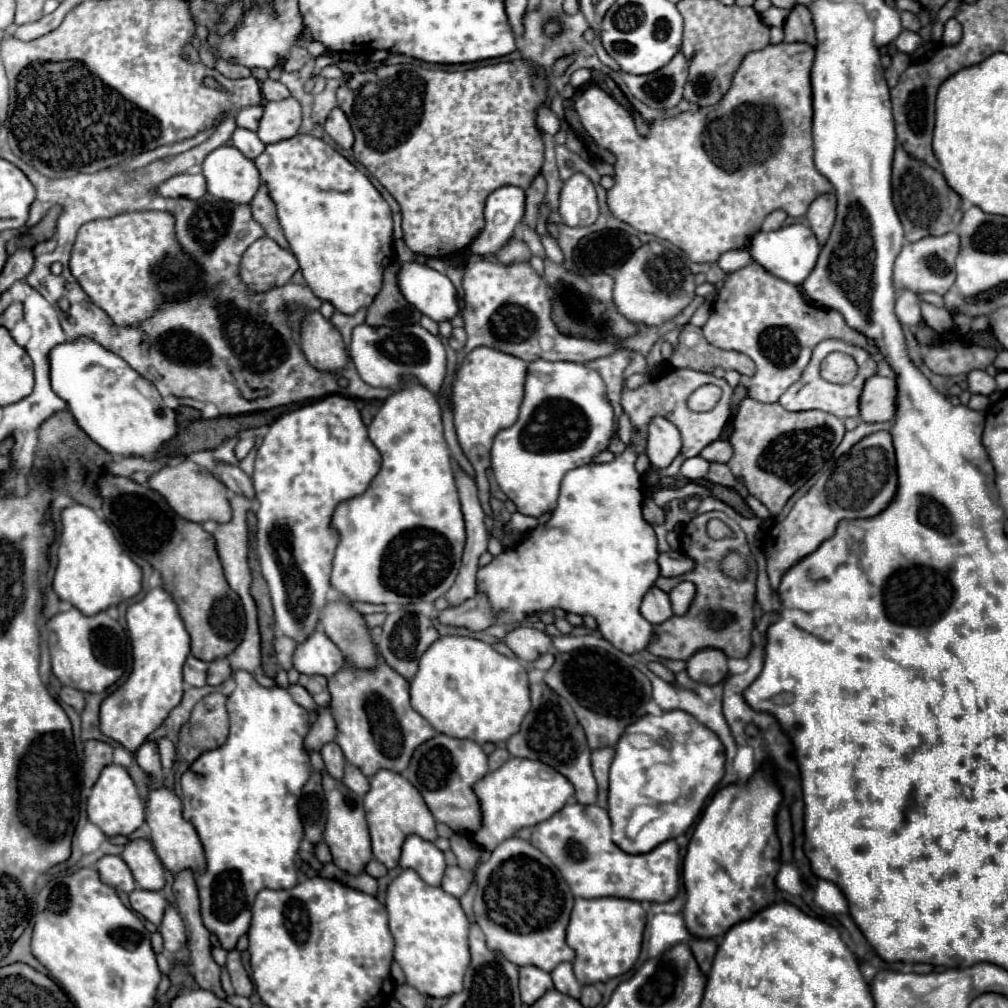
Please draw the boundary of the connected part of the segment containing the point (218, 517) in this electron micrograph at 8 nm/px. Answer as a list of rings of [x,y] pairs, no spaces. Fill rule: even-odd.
[[[184,458],[182,462],[176,462],[174,466],[164,466],[160,468],[156,474],[150,476],[148,486],[162,494],[166,498],[166,502],[172,506],[172,510],[182,516],[184,520],[190,522],[206,522],[206,520],[214,520],[214,522],[228,522],[232,518],[232,510],[226,498],[226,488],[212,476],[210,470],[194,464],[192,460]]]

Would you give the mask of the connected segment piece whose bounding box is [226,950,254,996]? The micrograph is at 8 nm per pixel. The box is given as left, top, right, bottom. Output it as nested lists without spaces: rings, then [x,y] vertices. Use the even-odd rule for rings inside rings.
[[[232,950],[232,952],[228,954],[226,970],[228,970],[228,974],[230,974],[230,980],[232,980],[232,986],[234,986],[236,994],[238,994],[238,996],[250,996],[252,990],[254,990],[254,986],[252,986],[246,970],[244,970],[244,966],[242,966],[240,952],[238,952],[238,950]]]

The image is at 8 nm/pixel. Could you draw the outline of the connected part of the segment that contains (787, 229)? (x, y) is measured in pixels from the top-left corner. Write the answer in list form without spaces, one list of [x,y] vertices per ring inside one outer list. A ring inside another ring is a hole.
[[[804,224],[782,226],[780,230],[774,230],[774,232],[758,232],[752,238],[752,246],[750,246],[752,260],[756,260],[760,266],[764,266],[770,274],[774,274],[780,280],[786,280],[794,286],[800,286],[808,278],[810,270],[814,270],[814,266],[816,266],[818,254],[820,254],[820,246],[814,238],[814,232]]]

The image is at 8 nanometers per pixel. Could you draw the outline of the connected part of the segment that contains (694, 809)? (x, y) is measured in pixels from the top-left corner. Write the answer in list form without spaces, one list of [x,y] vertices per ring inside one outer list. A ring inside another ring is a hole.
[[[682,710],[642,716],[624,730],[614,750],[608,786],[608,816],[612,822],[612,840],[626,854],[646,854],[662,842],[684,834],[696,822],[708,796],[724,776],[726,754],[722,742],[712,730],[706,730],[702,722]],[[646,802],[664,808],[678,804],[678,812],[664,812],[650,822],[650,834],[638,834],[638,840],[632,842],[624,836],[626,820],[634,806]]]

